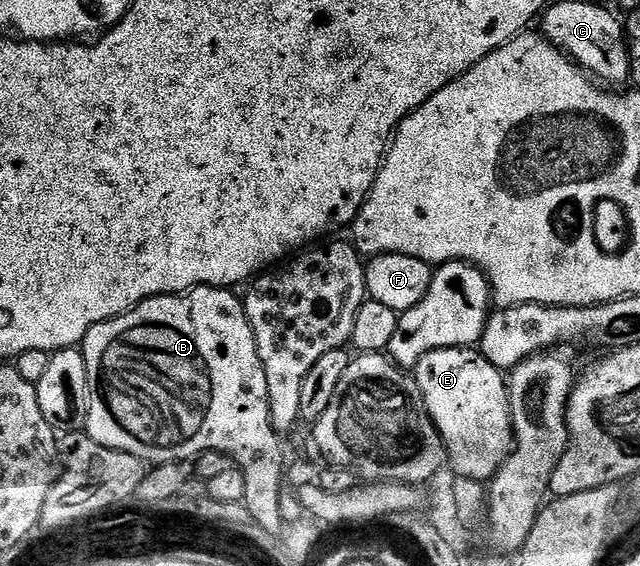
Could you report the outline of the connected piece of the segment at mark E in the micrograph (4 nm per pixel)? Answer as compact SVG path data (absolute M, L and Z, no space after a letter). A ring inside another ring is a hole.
M476 347L444 348L423 357L416 366L415 379L423 394L427 414L439 430L445 444L448 463L469 480L492 481L513 451L513 419L509 409L509 386L502 369L496 368Z

